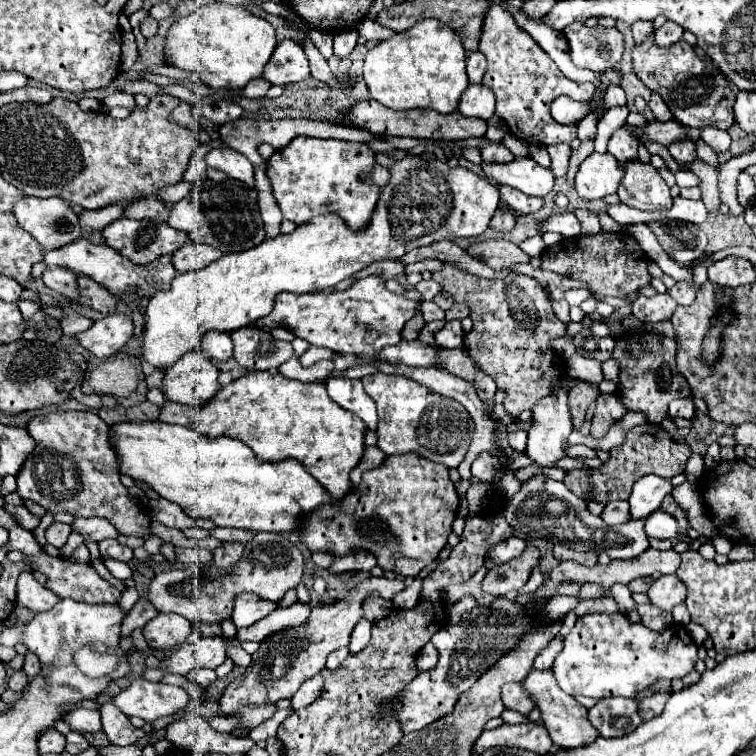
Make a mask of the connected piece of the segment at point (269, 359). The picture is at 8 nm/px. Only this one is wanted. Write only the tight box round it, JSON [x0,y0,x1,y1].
[234,326,294,370]

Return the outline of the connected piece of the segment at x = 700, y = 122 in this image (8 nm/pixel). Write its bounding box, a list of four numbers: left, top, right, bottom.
[632,34,736,130]

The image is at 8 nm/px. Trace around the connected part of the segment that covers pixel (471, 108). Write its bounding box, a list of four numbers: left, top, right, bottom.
[458,84,494,120]

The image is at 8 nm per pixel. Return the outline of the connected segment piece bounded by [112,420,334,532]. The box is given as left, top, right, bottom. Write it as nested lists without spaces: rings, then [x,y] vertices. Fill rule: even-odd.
[[[146,420],[146,422],[118,422],[112,426],[112,448],[116,452],[116,464],[118,464],[118,472],[120,474],[126,474],[130,476],[132,480],[140,480],[144,484],[148,484],[150,488],[154,488],[162,498],[178,504],[190,518],[194,520],[200,520],[200,518],[206,518],[206,520],[212,520],[216,526],[230,526],[230,528],[242,528],[242,530],[256,530],[256,532],[288,532],[288,530],[296,530],[302,522],[302,514],[304,510],[314,510],[318,508],[320,504],[334,504],[330,500],[330,494],[328,490],[312,476],[304,470],[304,466],[300,462],[294,462],[294,460],[286,460],[286,462],[262,462],[256,458],[256,454],[240,440],[236,438],[228,438],[228,436],[220,436],[220,438],[210,438],[210,436],[204,436],[200,434],[198,430],[190,428],[190,426],[178,426],[178,424],[166,424],[166,422],[160,422],[160,420]]]

